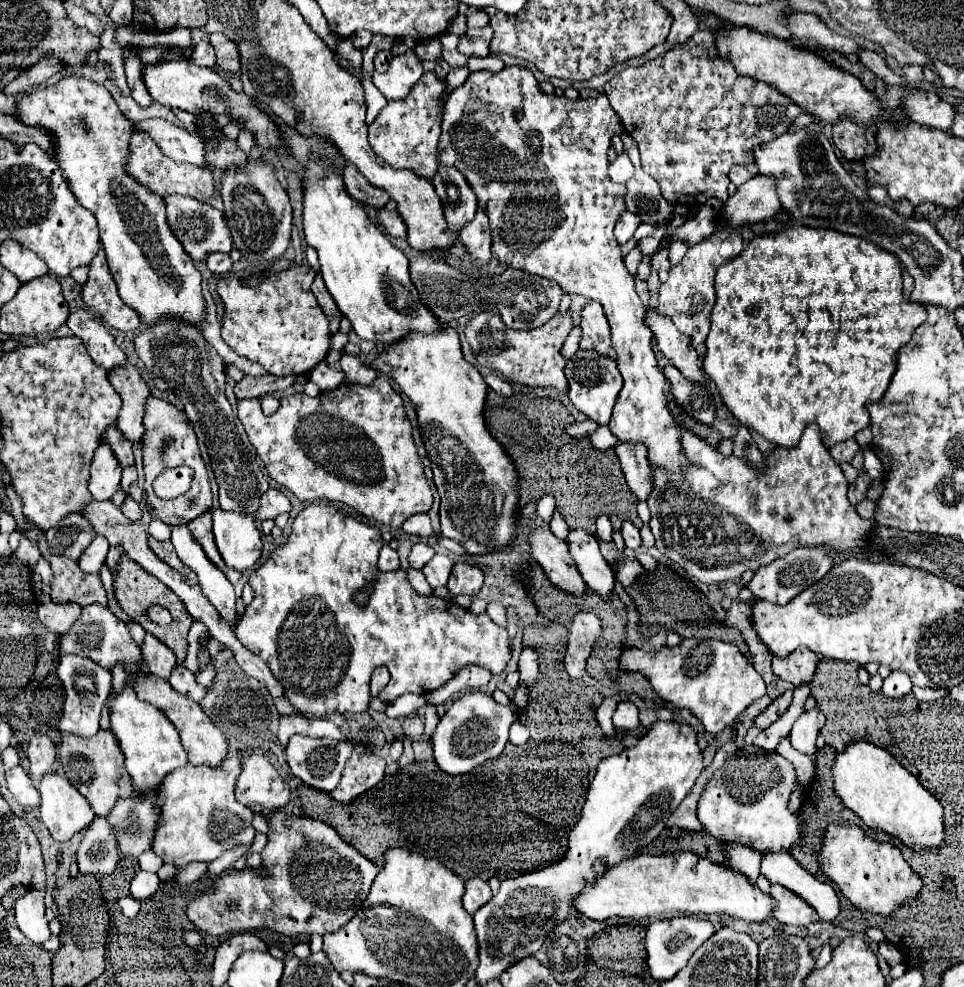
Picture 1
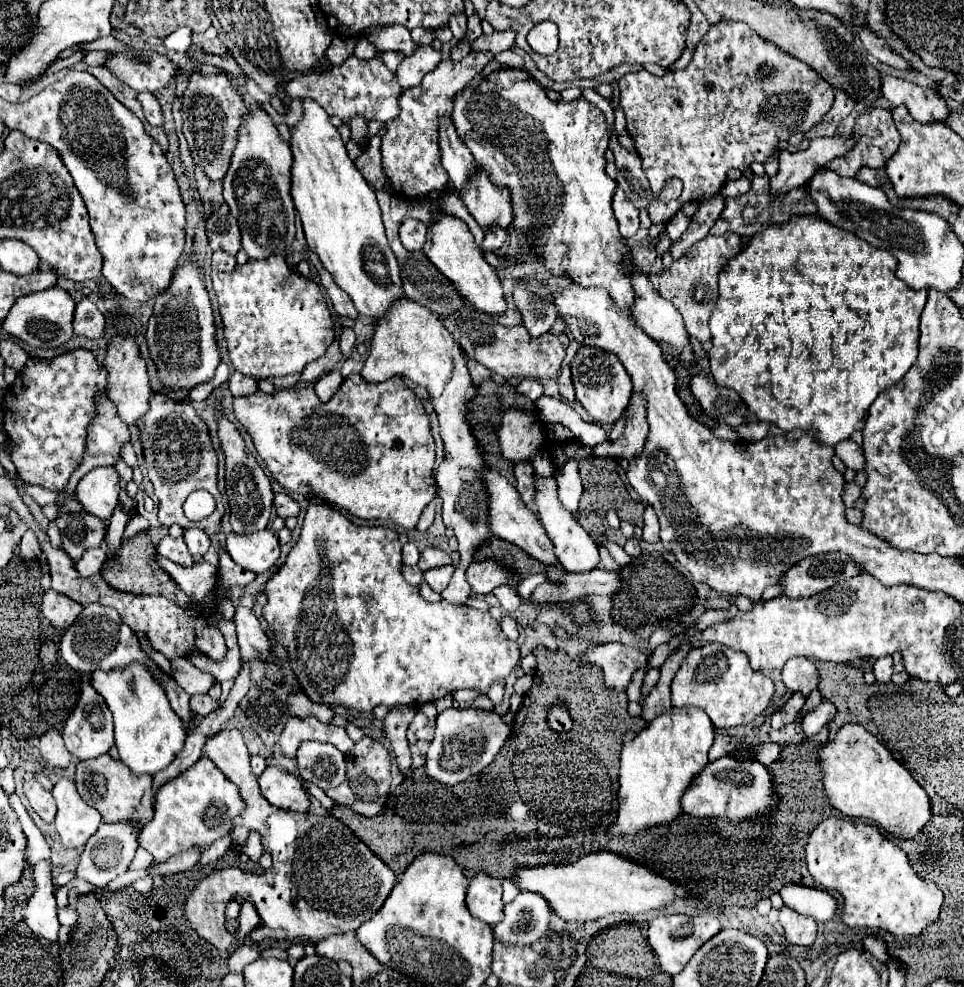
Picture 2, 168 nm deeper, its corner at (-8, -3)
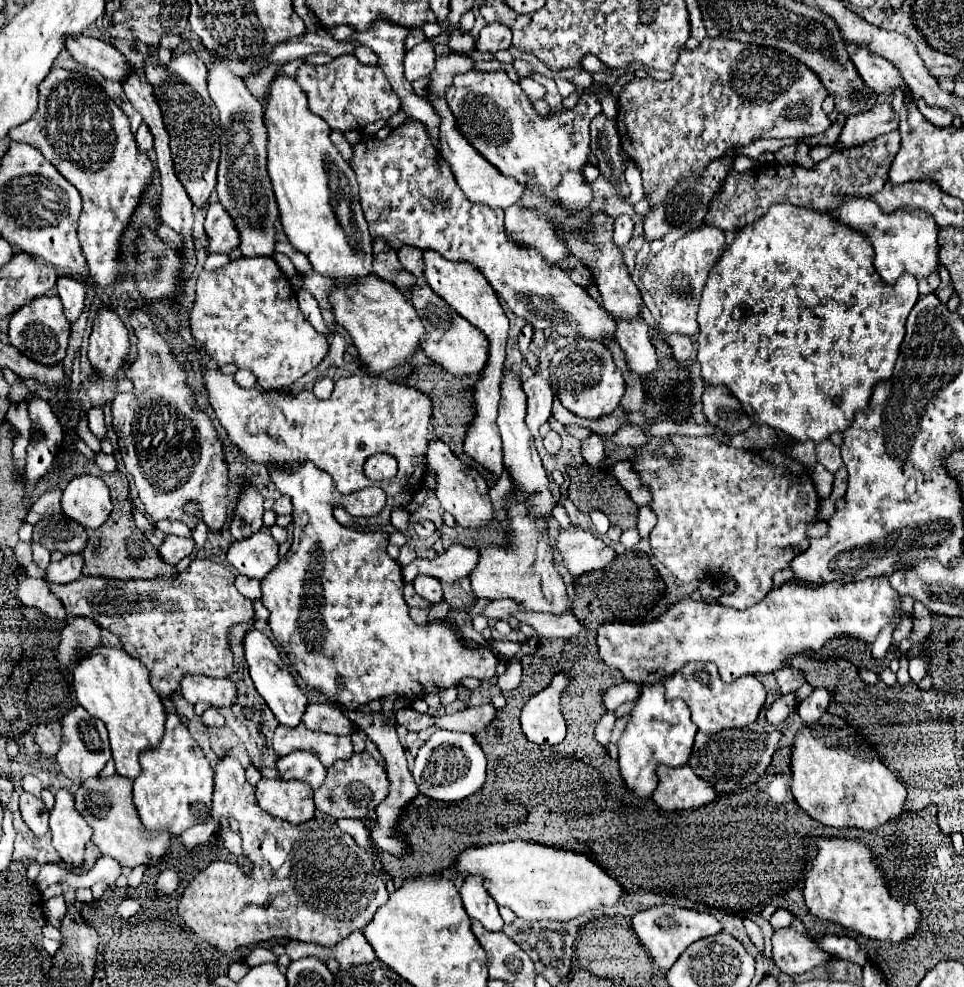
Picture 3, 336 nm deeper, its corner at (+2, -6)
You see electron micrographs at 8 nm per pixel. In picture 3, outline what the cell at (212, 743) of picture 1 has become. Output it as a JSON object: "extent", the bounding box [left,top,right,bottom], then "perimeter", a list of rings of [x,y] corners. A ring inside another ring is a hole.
{"extent":[178,758,388,952],"perimeter":[[[222,758],[216,766],[212,817],[216,822],[215,833],[222,818],[238,820],[242,850],[252,862],[252,872],[247,875],[237,864],[222,860],[208,864],[208,868],[204,868],[186,888],[178,912],[198,938],[222,952],[270,938],[290,938],[330,948],[342,942],[354,930],[362,930],[372,920],[374,912],[388,902],[388,892],[380,870],[376,870],[370,854],[362,850],[352,836],[342,832],[330,818],[314,818],[306,824],[294,826],[294,832],[286,832],[290,828],[284,820],[260,810],[254,798],[254,788],[246,782],[244,768],[236,758]]]}

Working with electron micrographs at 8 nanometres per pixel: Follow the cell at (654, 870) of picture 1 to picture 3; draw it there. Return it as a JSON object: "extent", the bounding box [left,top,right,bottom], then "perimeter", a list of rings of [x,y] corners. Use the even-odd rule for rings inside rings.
{"extent":[454,840,624,922],"perimeter":[[[514,840],[464,850],[454,860],[456,872],[466,880],[480,874],[486,892],[498,906],[508,906],[522,920],[558,920],[566,922],[582,912],[612,906],[624,896],[624,890],[602,868],[584,854],[552,848],[534,840]]]}

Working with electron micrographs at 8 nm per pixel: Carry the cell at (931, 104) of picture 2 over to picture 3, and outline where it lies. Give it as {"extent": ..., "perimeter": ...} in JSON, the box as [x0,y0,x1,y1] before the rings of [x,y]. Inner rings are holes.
{"extent":[850,46,904,92],"perimeter":[[[858,46],[850,60],[856,66],[860,78],[876,92],[892,92],[894,88],[904,90],[902,76],[898,76],[900,72],[882,56],[872,56],[872,52]]]}

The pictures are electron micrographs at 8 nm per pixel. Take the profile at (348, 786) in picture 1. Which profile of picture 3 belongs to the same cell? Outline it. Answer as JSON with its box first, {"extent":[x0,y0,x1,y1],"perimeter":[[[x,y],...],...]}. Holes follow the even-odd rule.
{"extent":[314,754,388,820],"perimeter":[[[354,754],[348,760],[338,760],[334,762],[328,770],[326,770],[326,780],[324,784],[314,790],[314,802],[316,808],[332,818],[352,818],[352,820],[360,820],[366,818],[368,812],[372,812],[386,796],[388,796],[388,776],[386,770],[368,754]]]}

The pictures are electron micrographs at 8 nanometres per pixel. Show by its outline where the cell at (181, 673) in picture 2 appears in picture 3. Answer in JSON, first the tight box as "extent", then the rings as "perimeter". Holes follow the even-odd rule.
{"extent":[182,676,236,708],"perimeter":[[[184,676],[182,696],[190,702],[208,702],[214,708],[232,708],[236,704],[236,684],[232,678],[210,678],[210,676]]]}

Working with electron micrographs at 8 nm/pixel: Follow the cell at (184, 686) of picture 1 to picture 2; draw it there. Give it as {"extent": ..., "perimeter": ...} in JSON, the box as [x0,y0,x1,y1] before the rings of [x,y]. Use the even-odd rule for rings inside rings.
{"extent":[190,695,218,717],"perimeter":[[[192,695],[190,697],[190,709],[192,709],[192,713],[204,717],[206,713],[218,709],[218,701],[214,701],[210,695]]]}

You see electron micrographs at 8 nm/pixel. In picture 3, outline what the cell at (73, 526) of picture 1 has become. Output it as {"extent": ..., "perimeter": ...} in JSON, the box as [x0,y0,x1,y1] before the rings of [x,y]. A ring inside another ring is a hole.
{"extent":[32,514,86,554],"perimeter":[[[54,514],[42,518],[34,526],[32,542],[42,544],[48,550],[60,550],[64,554],[80,554],[86,544],[86,530],[70,520],[66,514]]]}

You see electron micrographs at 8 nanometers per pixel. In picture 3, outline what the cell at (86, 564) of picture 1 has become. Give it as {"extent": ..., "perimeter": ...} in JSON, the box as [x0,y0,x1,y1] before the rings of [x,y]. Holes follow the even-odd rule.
{"extent":[44,554,82,584],"perimeter":[[[68,554],[60,562],[50,562],[44,570],[44,580],[48,584],[68,584],[78,580],[82,574],[82,556],[80,554]]]}

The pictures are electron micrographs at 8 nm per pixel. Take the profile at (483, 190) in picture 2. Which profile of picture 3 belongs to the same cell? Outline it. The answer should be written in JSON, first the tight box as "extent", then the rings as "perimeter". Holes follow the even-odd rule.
{"extent":[426,88,526,208],"perimeter":[[[426,88],[426,100],[432,104],[434,112],[438,112],[440,116],[440,154],[442,158],[452,166],[454,178],[460,186],[460,190],[466,194],[468,200],[472,202],[482,202],[488,204],[492,208],[500,206],[500,208],[508,208],[510,204],[518,202],[522,198],[522,192],[526,190],[524,184],[516,182],[514,178],[506,178],[498,172],[498,168],[494,168],[486,158],[482,158],[482,154],[478,154],[474,150],[472,144],[468,144],[468,140],[462,136],[462,132],[456,128],[456,118],[450,110],[450,106],[446,104],[444,96],[434,96],[428,88]]]}

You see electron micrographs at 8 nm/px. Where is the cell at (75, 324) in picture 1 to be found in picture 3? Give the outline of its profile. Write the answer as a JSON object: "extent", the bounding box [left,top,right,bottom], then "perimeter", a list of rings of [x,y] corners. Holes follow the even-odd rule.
{"extent":[56,274,86,322],"perimeter":[[[60,274],[56,280],[56,288],[58,288],[58,296],[64,304],[64,316],[70,322],[76,322],[76,318],[84,310],[84,298],[86,298],[86,290],[84,290],[82,282],[76,280],[74,276]]]}

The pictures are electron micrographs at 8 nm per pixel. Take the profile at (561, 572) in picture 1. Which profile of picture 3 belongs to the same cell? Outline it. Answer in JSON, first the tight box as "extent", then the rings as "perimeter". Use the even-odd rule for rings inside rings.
{"extent":[424,438,506,530],"perimeter":[[[432,438],[428,442],[428,448],[424,452],[424,460],[426,460],[426,476],[428,474],[436,476],[436,490],[434,492],[438,496],[442,508],[446,512],[450,512],[460,526],[464,526],[464,528],[480,528],[480,526],[486,526],[486,524],[496,524],[496,526],[506,530],[506,526],[498,524],[492,518],[492,506],[490,506],[486,480],[474,468],[470,468],[462,460],[458,460],[442,440]]]}

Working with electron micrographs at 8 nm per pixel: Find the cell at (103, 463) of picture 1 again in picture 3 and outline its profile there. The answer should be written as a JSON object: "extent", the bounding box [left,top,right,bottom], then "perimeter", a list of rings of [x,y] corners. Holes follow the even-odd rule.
{"extent":[62,476,112,530],"perimeter":[[[76,476],[62,492],[62,512],[80,526],[96,530],[110,516],[112,502],[106,484],[96,476]]]}

